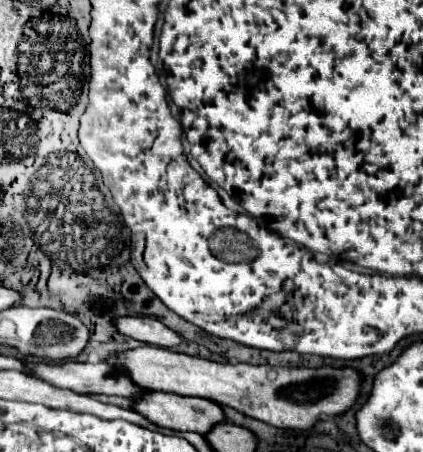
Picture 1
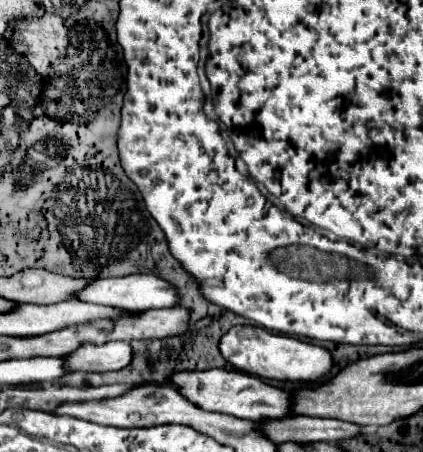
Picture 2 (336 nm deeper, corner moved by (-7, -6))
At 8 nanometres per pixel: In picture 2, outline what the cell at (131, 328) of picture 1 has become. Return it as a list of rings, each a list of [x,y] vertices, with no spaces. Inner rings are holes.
[[[238,325],[232,327],[222,339],[220,339],[220,353],[222,357],[234,365],[236,369],[256,369],[256,371],[246,371],[248,375],[256,375],[262,379],[276,379],[276,381],[316,381],[320,375],[328,373],[332,367],[332,355],[318,347],[310,345],[304,341],[298,341],[294,337],[282,337],[274,335],[262,327],[254,325]]]

